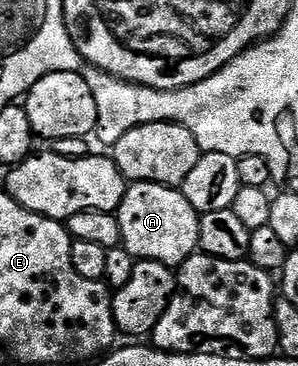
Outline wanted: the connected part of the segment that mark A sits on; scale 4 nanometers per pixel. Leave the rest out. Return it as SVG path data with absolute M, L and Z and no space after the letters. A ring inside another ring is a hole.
M138 181L125 190L125 197L117 208L116 219L121 228L121 245L135 259L158 261L170 267L180 267L199 249L199 214L172 185L156 185Z

